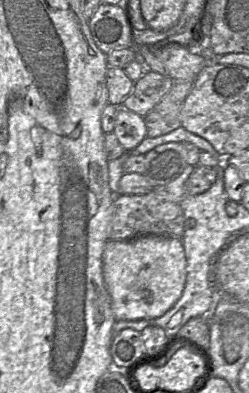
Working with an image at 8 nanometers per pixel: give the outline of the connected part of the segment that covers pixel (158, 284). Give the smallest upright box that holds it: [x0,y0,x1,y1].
[103,235,186,320]

